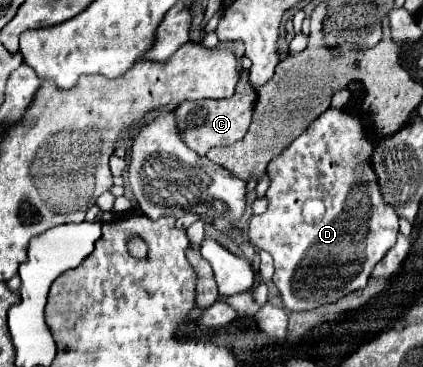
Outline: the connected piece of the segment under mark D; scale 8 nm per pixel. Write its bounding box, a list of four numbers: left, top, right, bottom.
[249,109,399,311]

